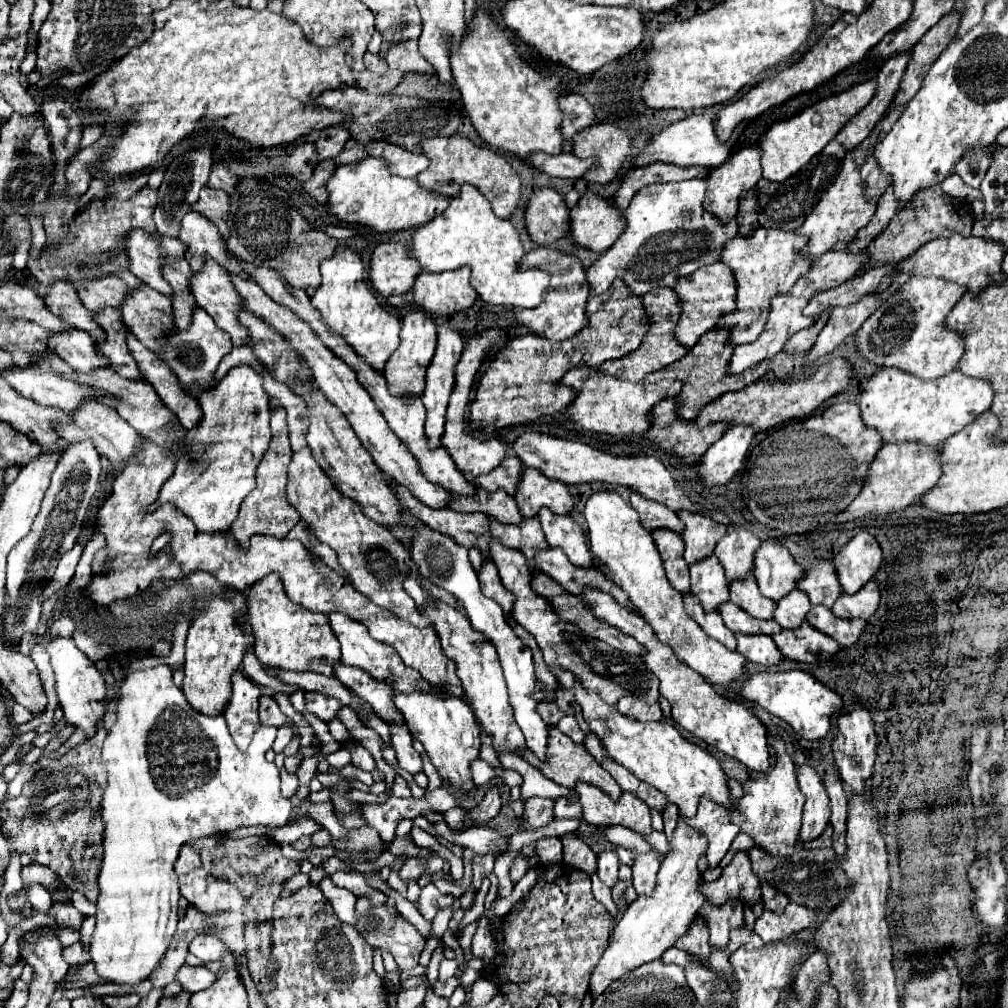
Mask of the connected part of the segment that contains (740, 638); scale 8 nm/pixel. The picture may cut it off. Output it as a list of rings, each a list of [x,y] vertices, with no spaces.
[[[735,633],[737,639],[737,651],[759,665],[775,665],[783,659],[781,651],[777,651],[777,645],[769,635],[743,635]]]

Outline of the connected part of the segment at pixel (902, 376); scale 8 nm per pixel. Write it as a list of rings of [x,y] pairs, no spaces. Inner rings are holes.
[[[883,367],[867,383],[863,383],[859,397],[863,421],[867,427],[877,429],[885,443],[905,439],[923,443],[945,441],[977,419],[977,415],[987,411],[991,403],[993,387],[989,379],[969,377],[959,369],[953,369],[951,373],[937,379],[919,379],[897,367]]]

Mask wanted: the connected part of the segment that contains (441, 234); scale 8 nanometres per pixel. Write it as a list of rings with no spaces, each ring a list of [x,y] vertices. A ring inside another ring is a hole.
[[[463,185],[461,187],[461,197],[451,199],[449,207],[433,221],[417,227],[413,241],[411,241],[411,255],[417,257],[421,263],[423,271],[453,271],[463,265],[471,267],[471,285],[479,293],[479,297],[489,303],[489,305],[499,305],[499,307],[537,307],[543,301],[545,291],[549,289],[549,273],[541,269],[529,269],[521,271],[519,263],[521,257],[525,255],[523,243],[517,235],[517,229],[509,219],[499,219],[491,211],[489,201],[481,195],[477,187]]]

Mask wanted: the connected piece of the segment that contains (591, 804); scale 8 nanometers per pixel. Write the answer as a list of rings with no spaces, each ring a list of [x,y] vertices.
[[[579,781],[575,785],[575,791],[579,795],[579,803],[583,805],[583,819],[589,825],[625,825],[637,833],[651,833],[651,815],[649,815],[649,807],[643,799],[639,799],[635,793],[631,791],[623,791],[621,797],[617,801],[613,801],[609,795],[605,795],[605,791],[601,791],[595,785],[583,783]]]

